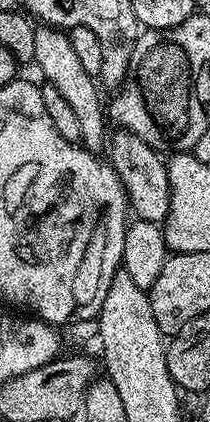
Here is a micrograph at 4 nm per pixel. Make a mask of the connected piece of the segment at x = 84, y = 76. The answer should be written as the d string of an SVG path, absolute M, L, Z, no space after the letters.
M41 26L35 34L35 67L45 75L44 79L59 94L63 94L64 100L71 106L75 118L79 121L80 143L89 151L100 153L101 147L106 147L107 132L105 136L105 124L107 125L107 108L101 104L101 92L98 81L83 70L79 58L75 55L75 49L71 46L68 35L56 26Z

